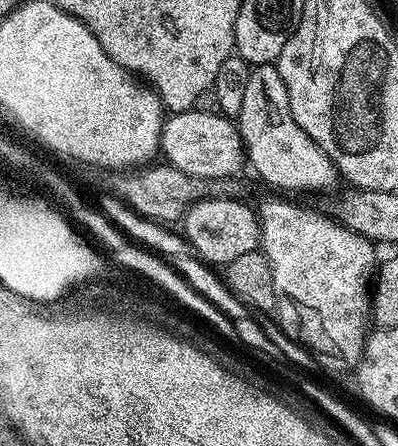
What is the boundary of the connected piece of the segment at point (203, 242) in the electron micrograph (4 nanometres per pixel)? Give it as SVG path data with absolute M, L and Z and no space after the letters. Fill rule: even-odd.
M201 199L185 212L183 234L192 250L210 265L228 265L243 253L251 253L261 246L261 220L258 212L235 199Z

